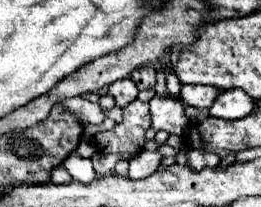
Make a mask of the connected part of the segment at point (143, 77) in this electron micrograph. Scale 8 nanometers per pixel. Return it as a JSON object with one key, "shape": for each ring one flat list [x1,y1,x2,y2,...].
{"shape":[[144,66,144,68,138,68,130,74,130,78,136,82,138,90,144,90,144,88,154,88,156,84,156,68,152,66]]}

